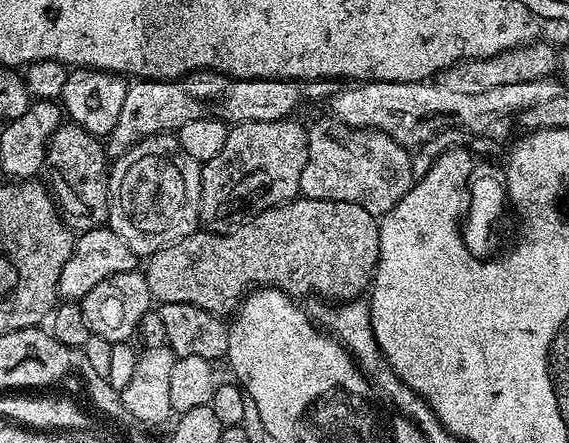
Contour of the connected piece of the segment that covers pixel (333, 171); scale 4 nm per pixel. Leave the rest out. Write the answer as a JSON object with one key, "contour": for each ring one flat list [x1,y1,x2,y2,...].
{"contour":[[336,118,328,119,308,129,307,166,303,166,300,195,306,200,351,202,375,217,384,216,415,183,410,149,382,132,349,128]]}

